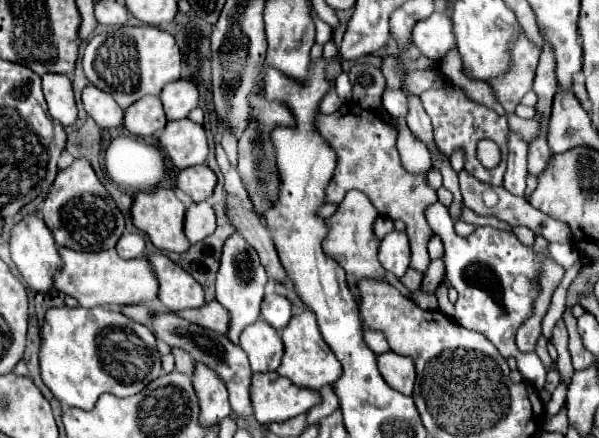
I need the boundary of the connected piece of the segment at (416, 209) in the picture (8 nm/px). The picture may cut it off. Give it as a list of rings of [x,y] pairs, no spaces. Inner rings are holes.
[[[340,106],[334,114],[320,114],[318,130],[338,154],[334,178],[326,188],[328,202],[342,202],[348,190],[356,189],[372,200],[382,216],[402,220],[406,224],[406,234],[412,248],[410,268],[424,274],[430,264],[426,244],[432,236],[432,230],[428,228],[428,222],[424,218],[424,210],[426,206],[436,202],[436,190],[428,188],[426,176],[412,176],[402,168],[396,150],[396,130],[382,118],[378,118],[372,110],[364,110],[360,106]]]

